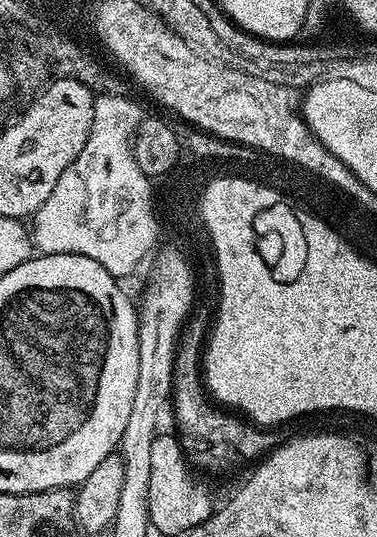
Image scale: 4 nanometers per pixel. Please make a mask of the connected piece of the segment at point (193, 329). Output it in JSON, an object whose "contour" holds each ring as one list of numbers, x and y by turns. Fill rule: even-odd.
{"contour":[[194,321,188,322,182,335,179,336,178,347,175,350,173,411,175,409,175,419,179,422,180,432,178,431,177,438,183,444,188,460,196,468,199,466,207,471,227,471,230,467,243,467,251,462,254,464,262,460,276,446,277,439,266,435,263,432,266,430,263,429,246,431,243,428,242,418,220,409,212,402,205,390,204,380,201,378,201,356,204,351,205,327,203,331,201,324],[211,451,213,453,219,451,219,455,209,455]]}

